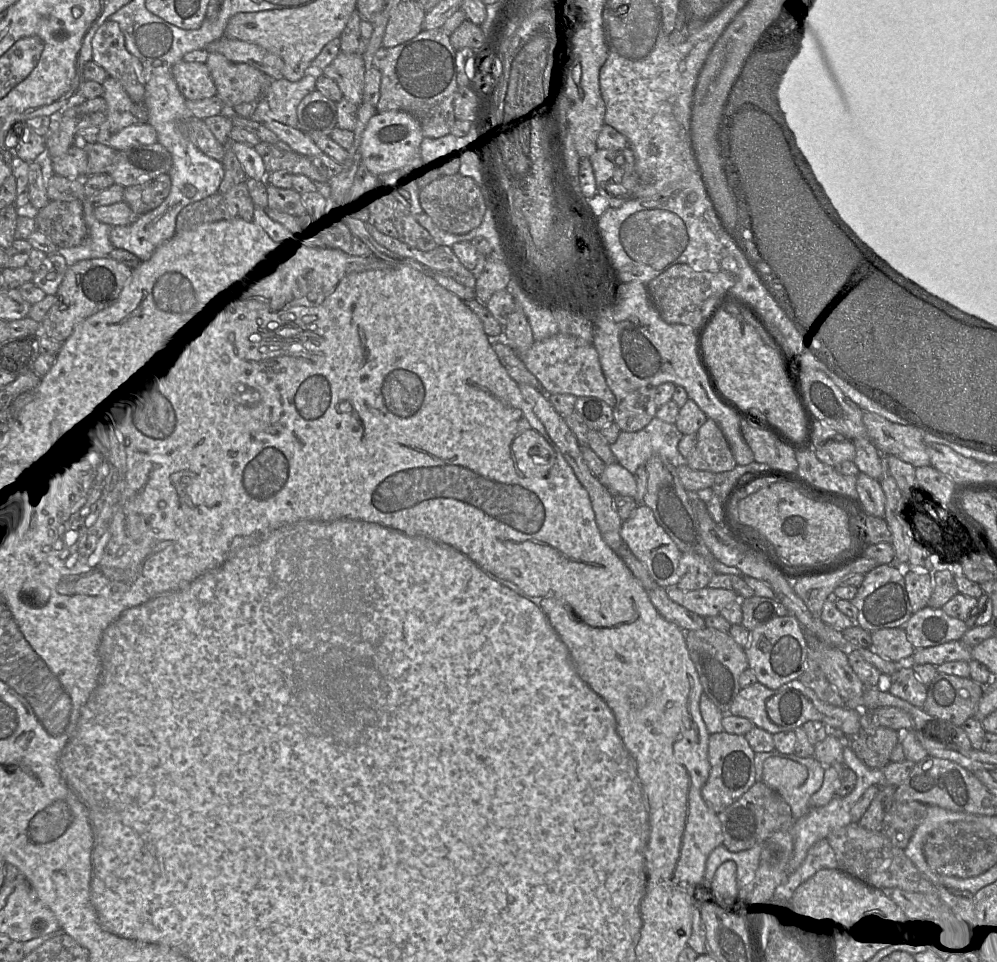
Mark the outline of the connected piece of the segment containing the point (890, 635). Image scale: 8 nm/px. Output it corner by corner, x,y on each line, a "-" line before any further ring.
903,627
883,628
871,632
872,645
868,648
895,663
909,661
915,651

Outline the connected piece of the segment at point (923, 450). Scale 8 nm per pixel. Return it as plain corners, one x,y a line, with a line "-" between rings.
863,411
869,440
883,456
896,456
915,468
930,465
924,431
913,425
900,425
869,411

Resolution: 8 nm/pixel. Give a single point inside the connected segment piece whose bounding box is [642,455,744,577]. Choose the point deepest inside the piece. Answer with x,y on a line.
666,496

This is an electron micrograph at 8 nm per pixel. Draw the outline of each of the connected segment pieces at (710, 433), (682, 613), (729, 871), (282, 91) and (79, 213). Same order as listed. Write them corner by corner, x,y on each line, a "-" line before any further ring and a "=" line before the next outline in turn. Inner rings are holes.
708,418
697,433
695,449
683,460
690,468
717,474
737,466
726,438
712,419
=
657,586
646,592
658,613
683,631
700,630
706,627
703,617
669,599
664,588
=
725,861
716,870
713,883
713,902
721,908
734,909
740,876
734,861
=
305,74
297,82
284,77
273,79
250,119
258,123
274,120
297,128
297,107
307,94
316,90
315,83
316,77
312,74
=
82,200
49,201
38,210
35,221
36,228
58,248
79,246
89,235

